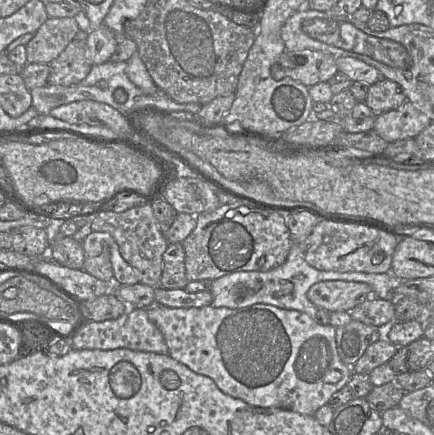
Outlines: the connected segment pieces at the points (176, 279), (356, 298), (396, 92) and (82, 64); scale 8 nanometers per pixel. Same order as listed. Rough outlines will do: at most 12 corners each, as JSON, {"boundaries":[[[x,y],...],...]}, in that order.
{"boundaries":[[[182,243],[163,254],[159,286],[177,290],[187,283]],[[322,281],[308,299],[328,312],[350,312],[373,296],[354,281]],[[384,78],[370,85],[364,103],[376,116],[406,100],[403,88]],[[73,39],[49,64],[47,84],[70,86],[93,67]]]}

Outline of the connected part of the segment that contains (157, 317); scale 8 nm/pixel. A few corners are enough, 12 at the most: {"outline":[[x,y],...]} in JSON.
{"outline":[[146,308],[168,355],[253,406],[314,416],[349,383],[297,310]]}

